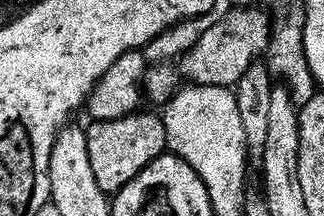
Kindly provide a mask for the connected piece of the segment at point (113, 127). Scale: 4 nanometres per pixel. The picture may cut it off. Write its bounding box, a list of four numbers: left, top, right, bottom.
[85,111,167,195]

